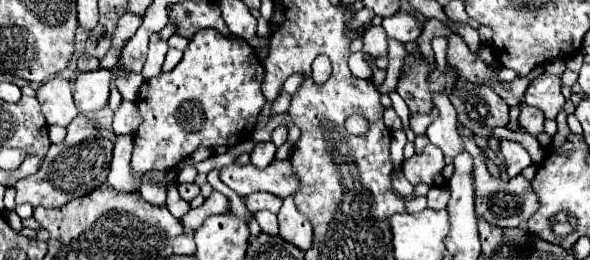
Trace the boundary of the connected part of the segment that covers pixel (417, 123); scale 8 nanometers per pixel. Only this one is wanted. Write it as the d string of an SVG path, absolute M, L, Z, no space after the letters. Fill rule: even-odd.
M434 109L430 115L420 115L420 113L416 113L416 115L410 117L410 129L412 129L416 135L424 135L424 133L426 133L426 127L430 125L430 121L432 121L434 117L438 117L438 111L436 111L436 109Z

